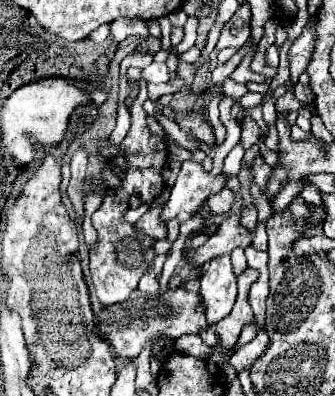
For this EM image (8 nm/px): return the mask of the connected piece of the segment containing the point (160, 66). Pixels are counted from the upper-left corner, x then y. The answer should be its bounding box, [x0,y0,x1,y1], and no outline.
[142,63,168,83]

